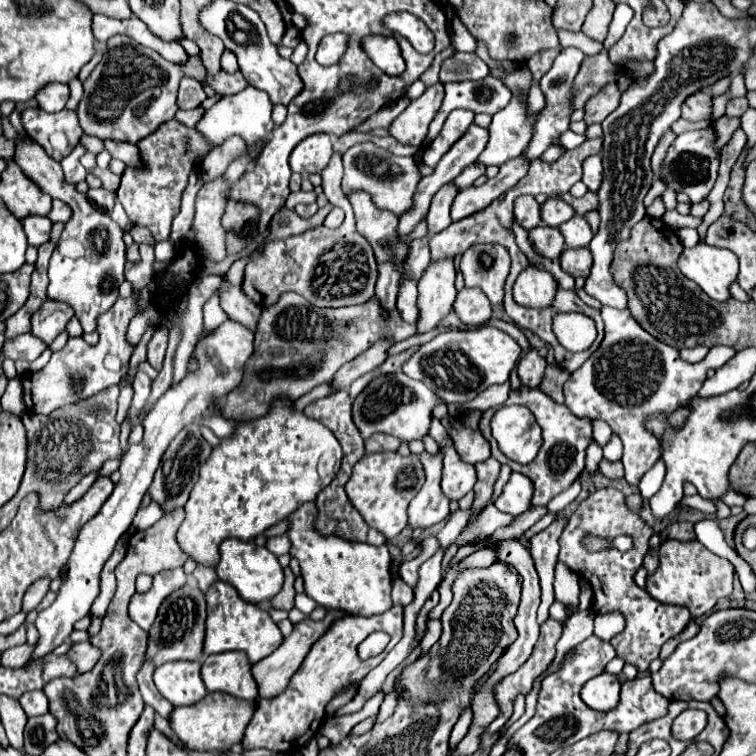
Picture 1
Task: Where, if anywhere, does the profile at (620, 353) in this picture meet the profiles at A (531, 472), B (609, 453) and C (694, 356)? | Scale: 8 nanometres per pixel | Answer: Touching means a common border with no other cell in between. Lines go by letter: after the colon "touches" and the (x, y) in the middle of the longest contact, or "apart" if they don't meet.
A: touches (574, 413)
B: touches (621, 444)
C: touches (689, 361)

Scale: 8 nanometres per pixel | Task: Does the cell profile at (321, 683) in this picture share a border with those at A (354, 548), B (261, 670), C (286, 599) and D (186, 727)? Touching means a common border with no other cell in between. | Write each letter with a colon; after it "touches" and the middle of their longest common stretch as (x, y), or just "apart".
A: touches (370, 615)
B: touches (303, 661)
C: apart
D: touches (248, 722)

